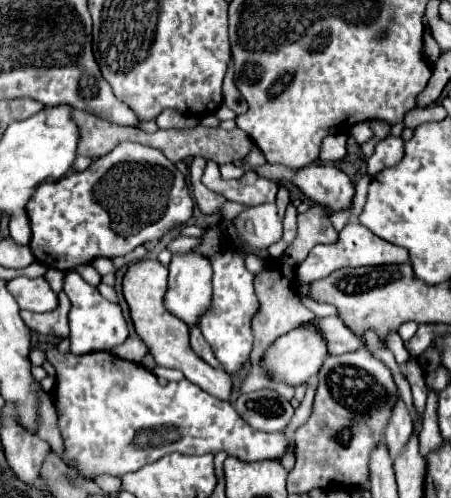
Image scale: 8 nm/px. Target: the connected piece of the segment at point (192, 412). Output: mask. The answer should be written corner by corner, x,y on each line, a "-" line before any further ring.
51,349
47,351
47,359
57,369
55,407
59,411
59,429
65,441
65,455
79,463
79,477
95,479
103,473
121,477
173,451
185,455
205,455
223,451
245,463
263,459
283,459
283,455
291,451
291,439
287,435
253,431
229,403
213,399
209,393
205,393
201,387
193,385
187,379
159,385
155,373
151,373
143,365
119,359
107,351
63,355
57,349

